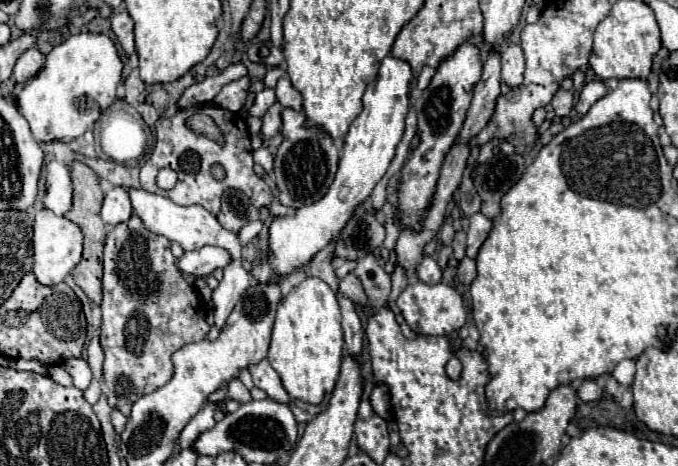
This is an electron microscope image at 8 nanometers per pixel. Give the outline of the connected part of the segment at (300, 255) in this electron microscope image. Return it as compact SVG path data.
M384 57L378 77L376 81L372 81L370 87L366 87L364 93L364 111L354 119L354 123L350 125L350 131L344 139L344 155L338 163L338 173L334 183L328 189L328 195L324 195L324 199L320 199L320 203L312 203L308 207L300 207L294 215L286 215L286 217L276 217L270 225L270 257L258 261L252 269L252 275L260 281L260 283L268 283L274 279L274 273L278 277L284 277L288 273L292 273L294 269L298 269L304 261L308 261L314 253L318 253L320 249L324 249L330 239L334 239L340 229L344 227L344 223L352 217L352 211L356 209L356 205L360 205L362 201L366 201L374 189L374 185L384 177L390 161L394 159L396 153L396 145L402 141L404 129L406 129L406 115L410 111L410 81L412 81L412 67L408 61L398 59L398 57Z

